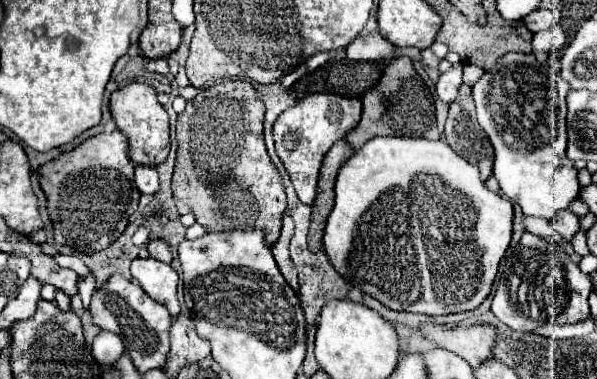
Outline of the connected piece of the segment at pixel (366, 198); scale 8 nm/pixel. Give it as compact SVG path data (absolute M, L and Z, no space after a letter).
M374 137L370 139L356 155L352 155L338 173L336 179L336 205L328 217L324 229L324 251L334 265L334 269L362 293L378 299L382 305L394 311L410 311L410 313L426 313L426 315L448 315L476 309L490 293L494 277L498 273L498 265L510 245L512 239L512 203L498 193L492 193L484 181L480 179L478 167L470 165L458 153L450 149L446 141L428 141L414 137Z

